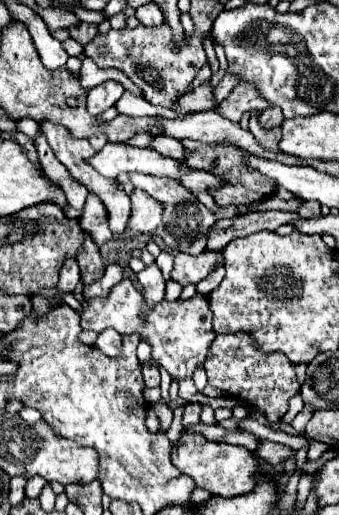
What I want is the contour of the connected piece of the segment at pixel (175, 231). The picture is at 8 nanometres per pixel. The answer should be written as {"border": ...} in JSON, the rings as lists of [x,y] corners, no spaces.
{"border":[[[132,172],[129,173],[129,180],[133,182],[135,188],[145,190],[147,194],[151,194],[153,198],[157,198],[159,202],[165,204],[163,224],[161,224],[161,230],[157,230],[157,236],[165,242],[165,246],[169,250],[187,252],[187,254],[195,254],[195,256],[205,250],[205,234],[207,234],[209,226],[213,226],[217,222],[217,218],[191,192],[187,192],[183,186],[179,186],[171,178],[155,178],[155,176]]]}

